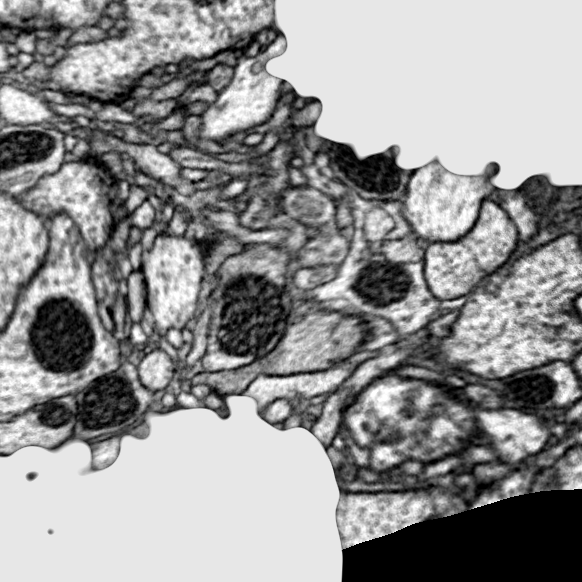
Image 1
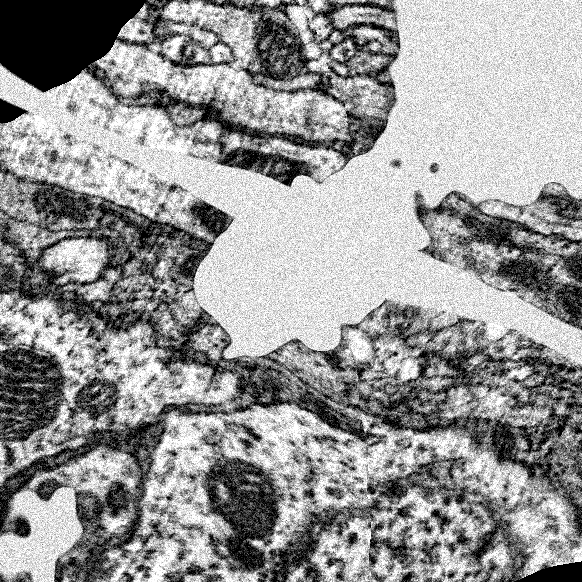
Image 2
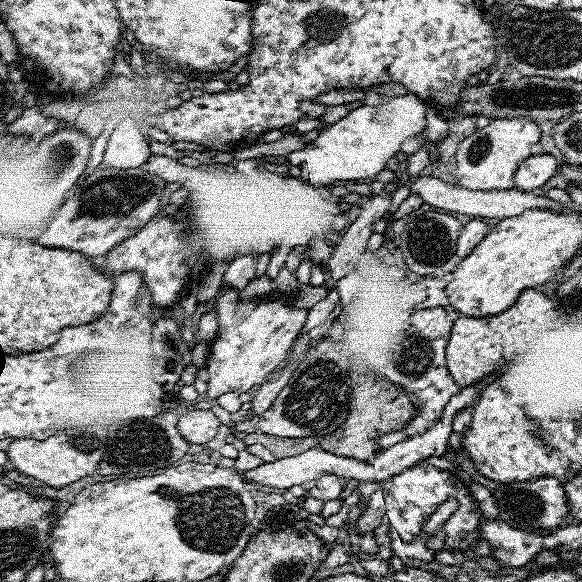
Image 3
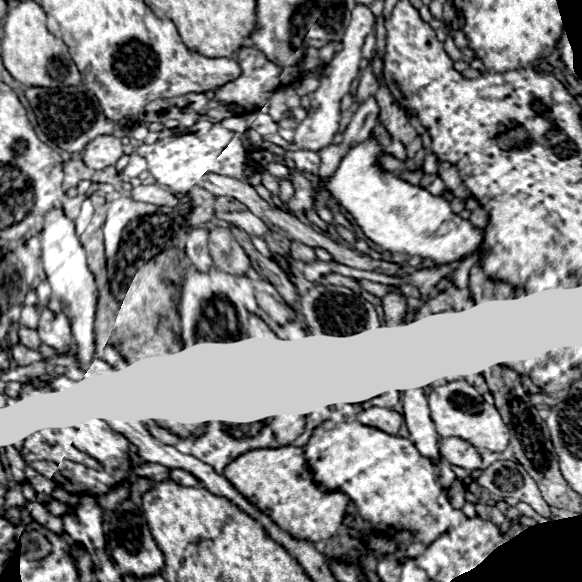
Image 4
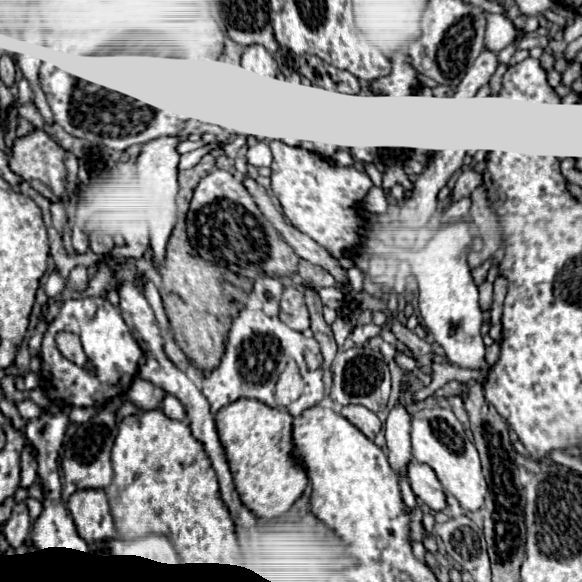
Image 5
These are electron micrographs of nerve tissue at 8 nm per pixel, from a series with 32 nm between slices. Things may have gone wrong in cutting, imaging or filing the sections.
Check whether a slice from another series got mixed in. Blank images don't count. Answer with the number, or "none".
2

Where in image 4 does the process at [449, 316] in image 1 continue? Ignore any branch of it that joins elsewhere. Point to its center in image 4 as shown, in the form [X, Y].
[182, 477]

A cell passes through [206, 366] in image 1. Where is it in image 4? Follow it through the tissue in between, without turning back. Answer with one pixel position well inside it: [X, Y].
[142, 245]

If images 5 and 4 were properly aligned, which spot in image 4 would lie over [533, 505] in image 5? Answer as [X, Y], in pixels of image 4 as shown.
[557, 429]

